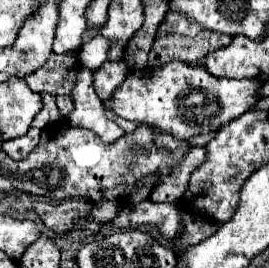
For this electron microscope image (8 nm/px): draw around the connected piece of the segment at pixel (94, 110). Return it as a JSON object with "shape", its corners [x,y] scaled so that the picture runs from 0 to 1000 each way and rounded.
{"shape":[[[297,254],[283,291],[283,328],[268,336],[275,418],[245,440],[260,470],[305,470],[349,485],[387,530],[424,530],[461,507],[461,485],[394,440],[379,373],[357,358],[342,328],[342,261]]]}

